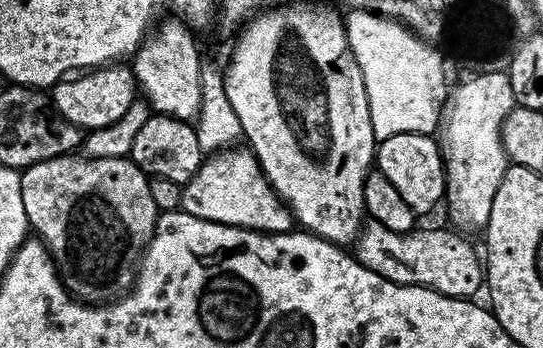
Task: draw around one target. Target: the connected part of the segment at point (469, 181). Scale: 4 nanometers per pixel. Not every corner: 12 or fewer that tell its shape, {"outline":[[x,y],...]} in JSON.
{"outline":[[504,71],[472,73],[443,110],[445,207],[486,231],[515,109]]}

